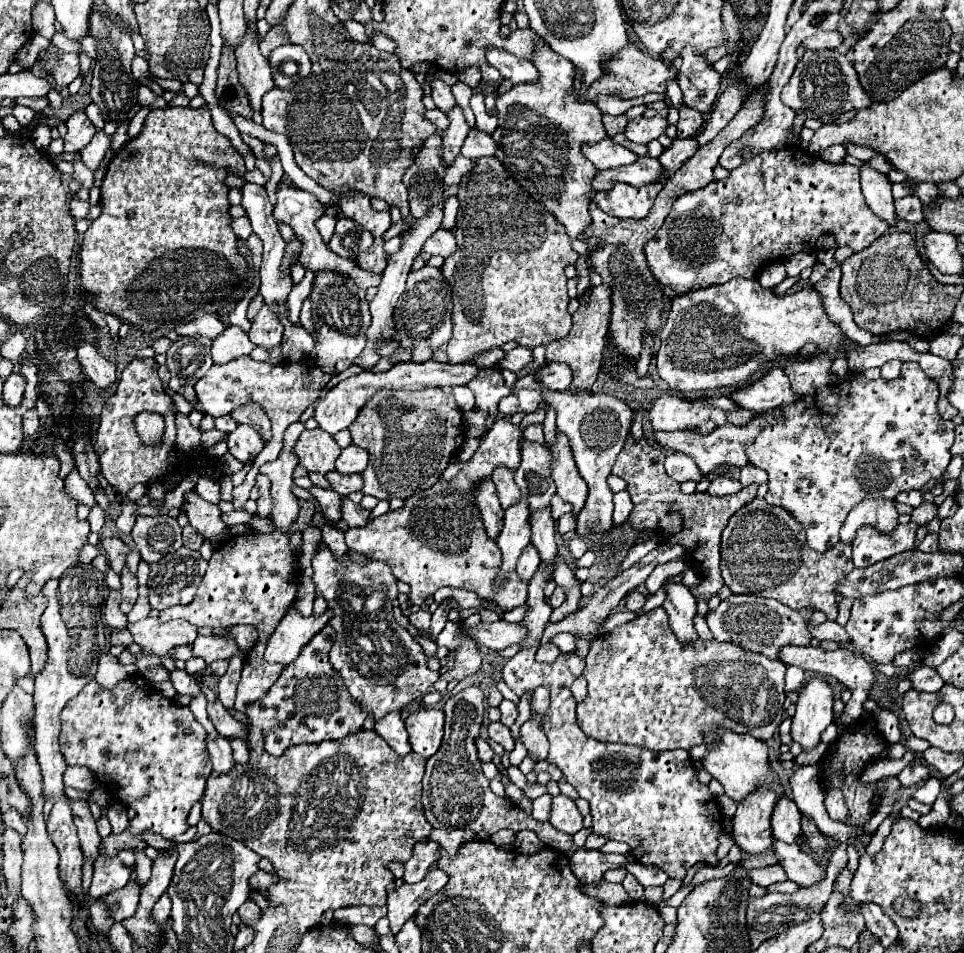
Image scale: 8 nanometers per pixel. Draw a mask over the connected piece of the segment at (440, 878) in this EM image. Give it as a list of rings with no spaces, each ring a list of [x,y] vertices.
[[[431,868],[427,872],[427,876],[411,886],[399,886],[395,888],[395,892],[387,894],[387,908],[389,908],[389,922],[391,922],[391,932],[397,934],[403,924],[415,916],[417,908],[429,898],[433,896],[433,892],[439,892],[445,884],[447,884],[449,876],[445,872],[441,872],[439,868]]]

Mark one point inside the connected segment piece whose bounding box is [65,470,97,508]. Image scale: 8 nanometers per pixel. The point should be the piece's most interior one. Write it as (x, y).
(75, 486)

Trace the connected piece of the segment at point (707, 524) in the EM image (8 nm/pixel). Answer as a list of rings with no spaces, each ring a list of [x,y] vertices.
[[[633,436],[627,438],[627,444],[623,446],[613,466],[613,474],[627,482],[627,492],[631,494],[631,500],[635,506],[627,522],[633,524],[637,532],[645,532],[643,534],[645,538],[651,534],[659,534],[663,542],[681,544],[685,548],[687,558],[701,556],[701,566],[689,558],[689,566],[693,566],[701,578],[699,588],[691,588],[691,592],[697,598],[709,600],[723,586],[723,578],[719,572],[721,532],[725,530],[729,518],[755,498],[757,488],[755,486],[743,488],[739,494],[725,496],[725,498],[717,498],[717,496],[711,498],[707,492],[705,494],[695,492],[687,496],[679,490],[679,484],[667,476],[663,462],[665,462],[665,454],[657,444],[651,444],[651,440],[645,440],[645,438],[641,442],[635,442]]]

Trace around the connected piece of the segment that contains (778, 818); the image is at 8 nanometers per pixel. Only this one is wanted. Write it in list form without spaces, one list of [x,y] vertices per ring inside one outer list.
[[[781,796],[771,814],[773,838],[787,844],[795,844],[799,840],[799,828],[801,828],[801,812],[797,804],[791,798]]]

